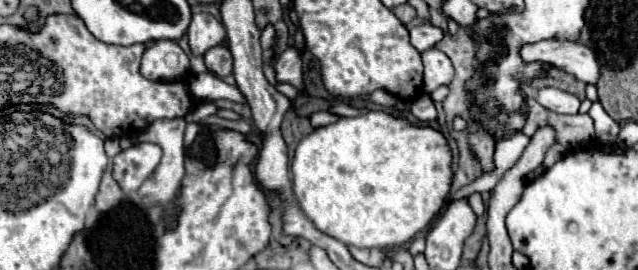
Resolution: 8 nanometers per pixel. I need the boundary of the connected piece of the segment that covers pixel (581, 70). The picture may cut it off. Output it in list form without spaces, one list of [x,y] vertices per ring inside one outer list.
[[[540,40],[538,44],[524,44],[520,56],[522,60],[542,60],[552,64],[582,82],[598,80],[596,56],[580,42],[570,44],[568,40]]]

